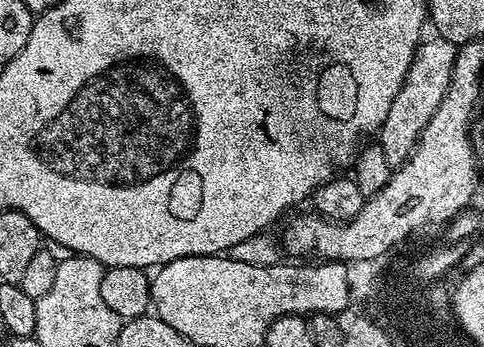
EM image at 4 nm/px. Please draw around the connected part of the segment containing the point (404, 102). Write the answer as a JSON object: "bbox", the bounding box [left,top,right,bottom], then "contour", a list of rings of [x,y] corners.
{"bbox":[376,38,458,170],"contour":[[[441,38],[423,39],[410,63],[408,74],[396,94],[392,98],[392,106],[388,106],[388,118],[376,134],[376,142],[384,150],[384,158],[388,158],[391,169],[397,170],[406,163],[406,159],[414,153],[414,147],[422,132],[428,126],[436,106],[448,90],[448,82],[452,82],[452,70],[456,62],[458,48],[452,42]]]}

